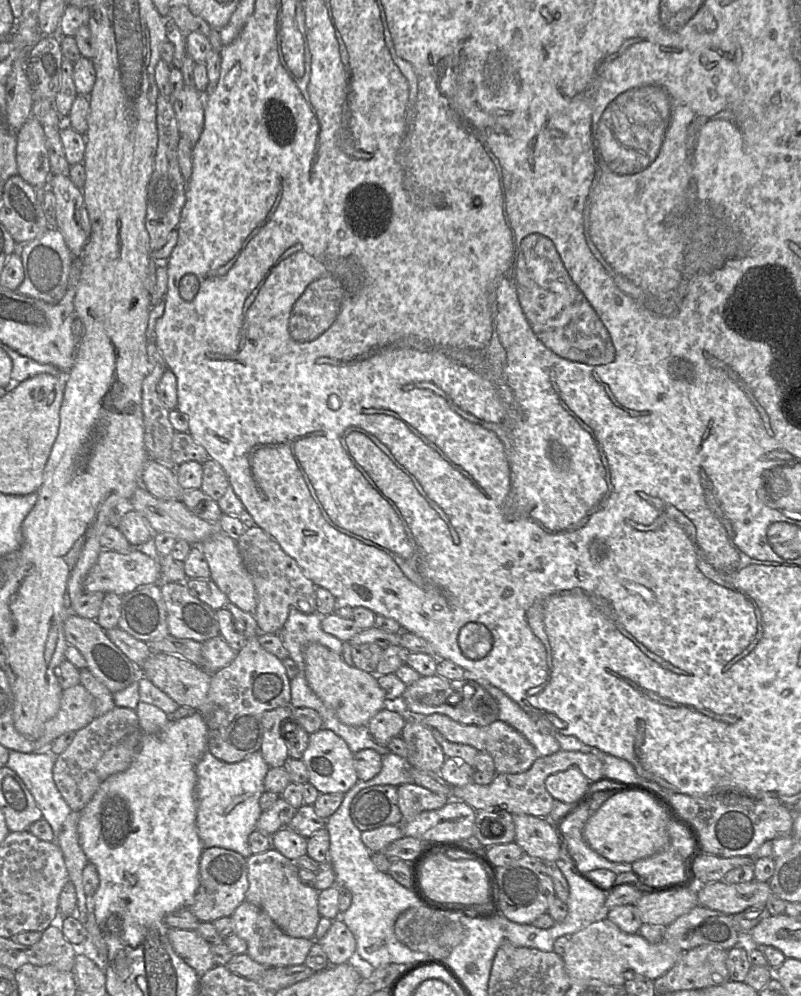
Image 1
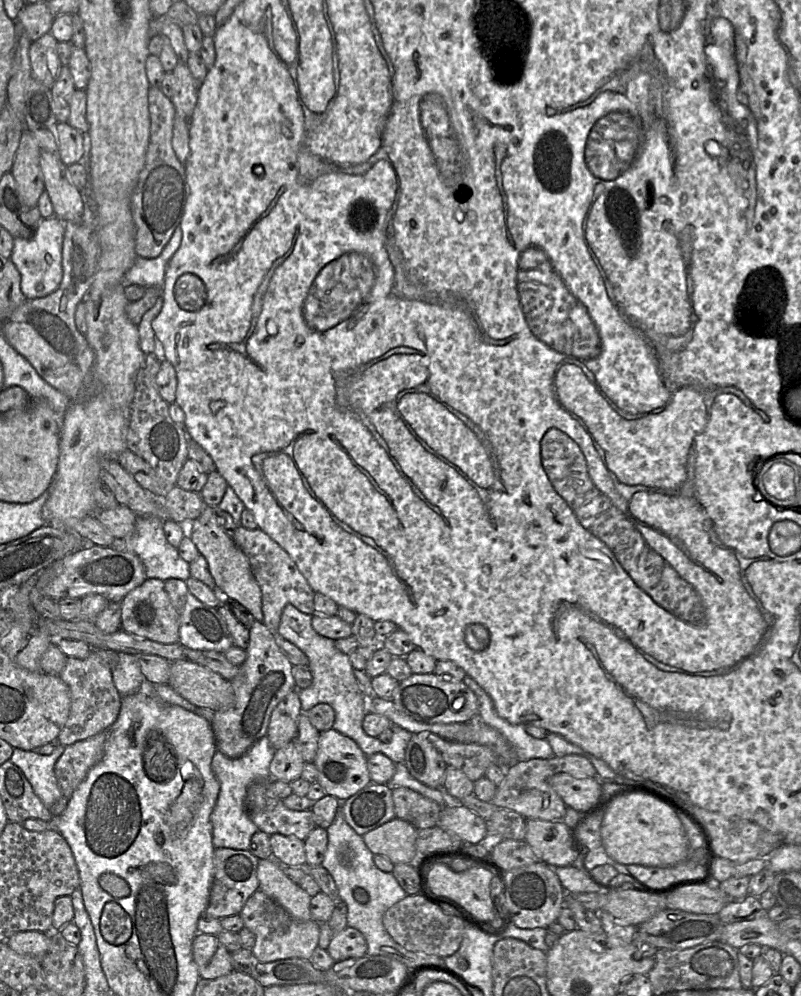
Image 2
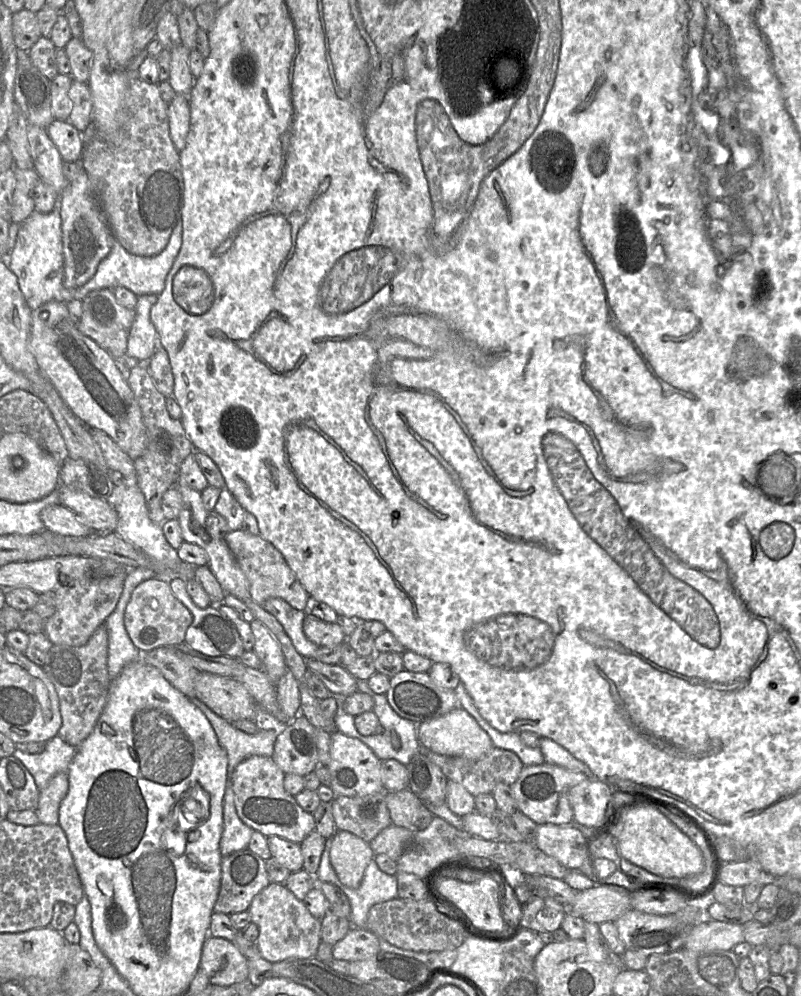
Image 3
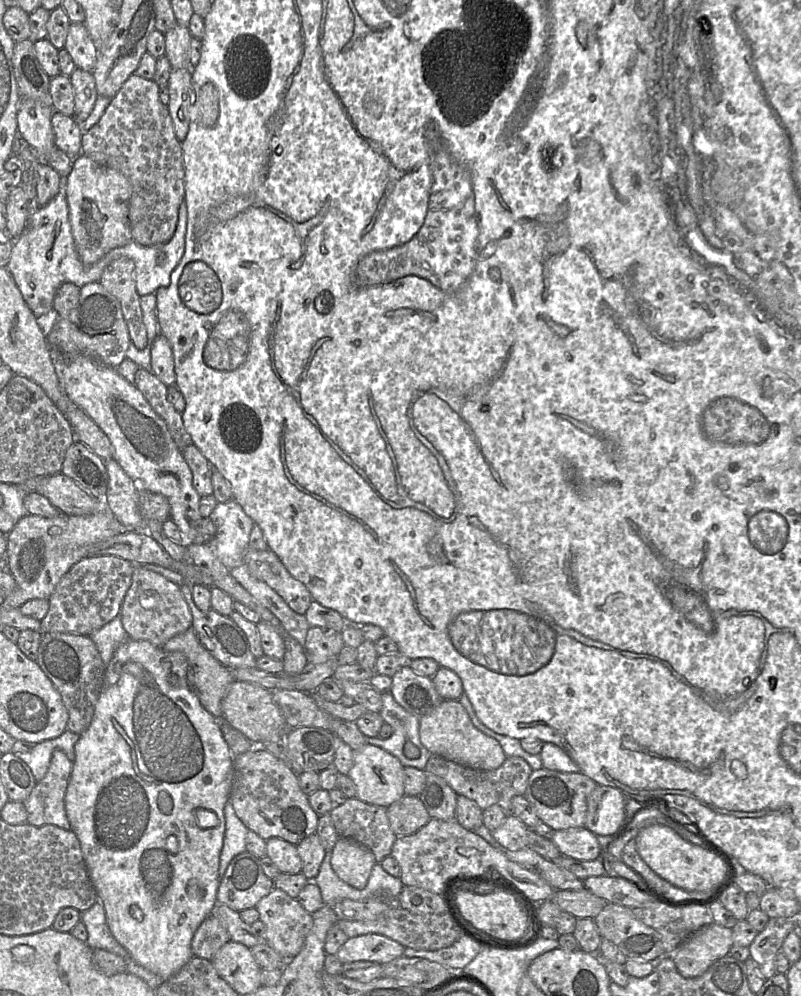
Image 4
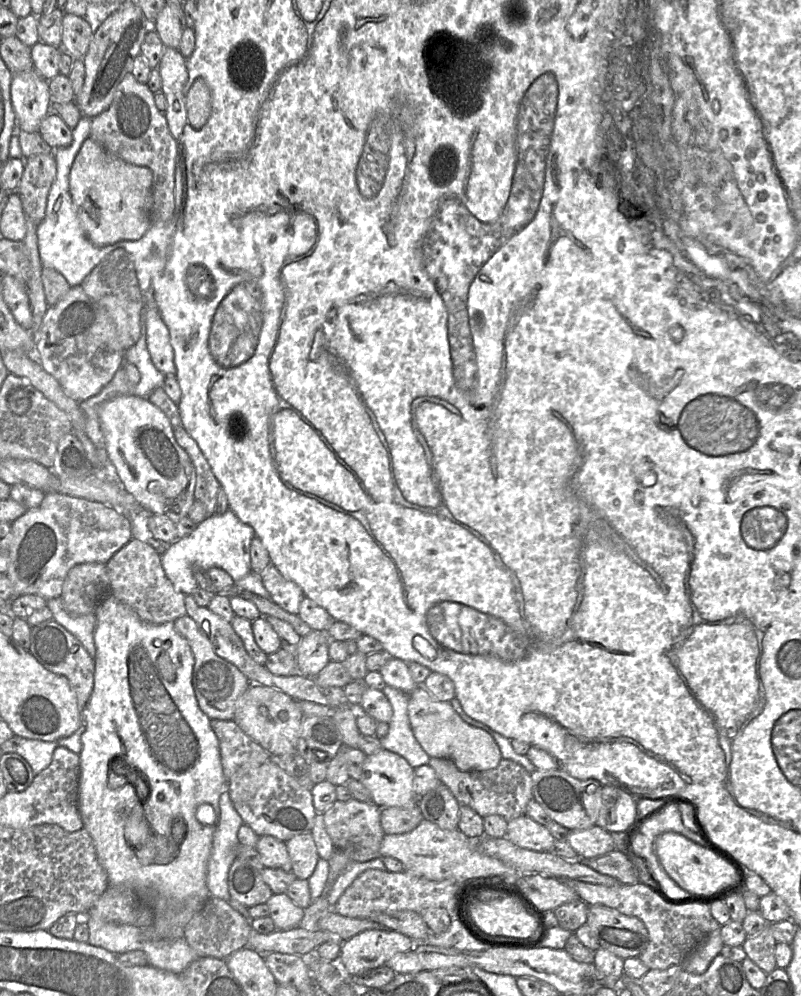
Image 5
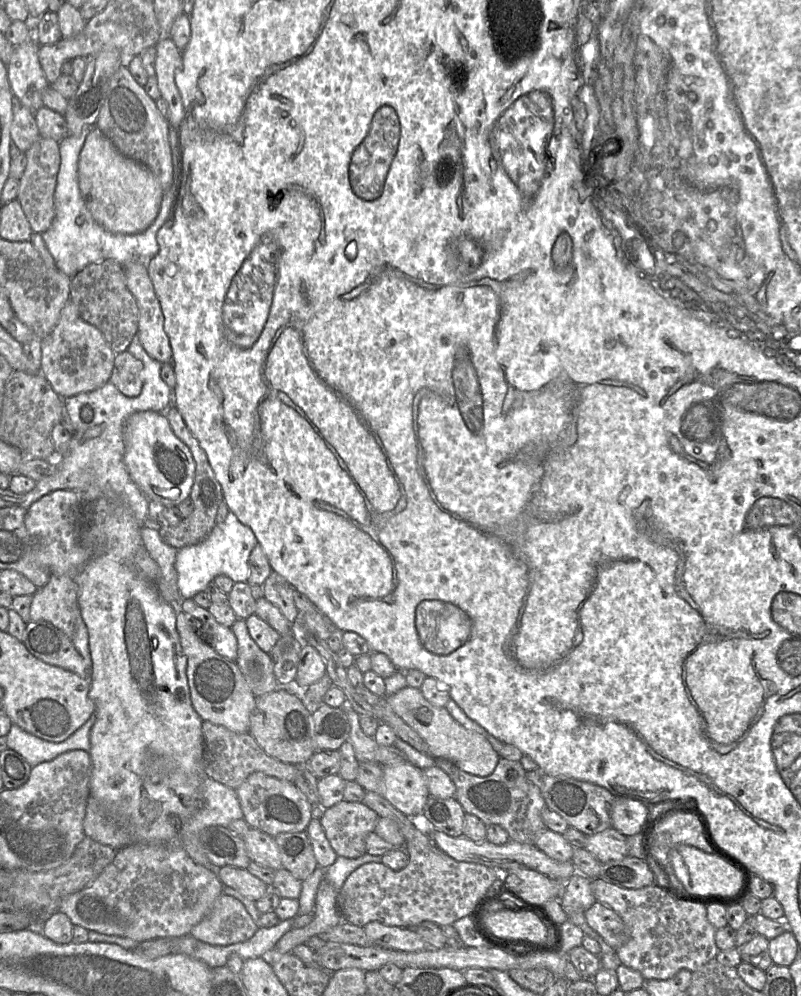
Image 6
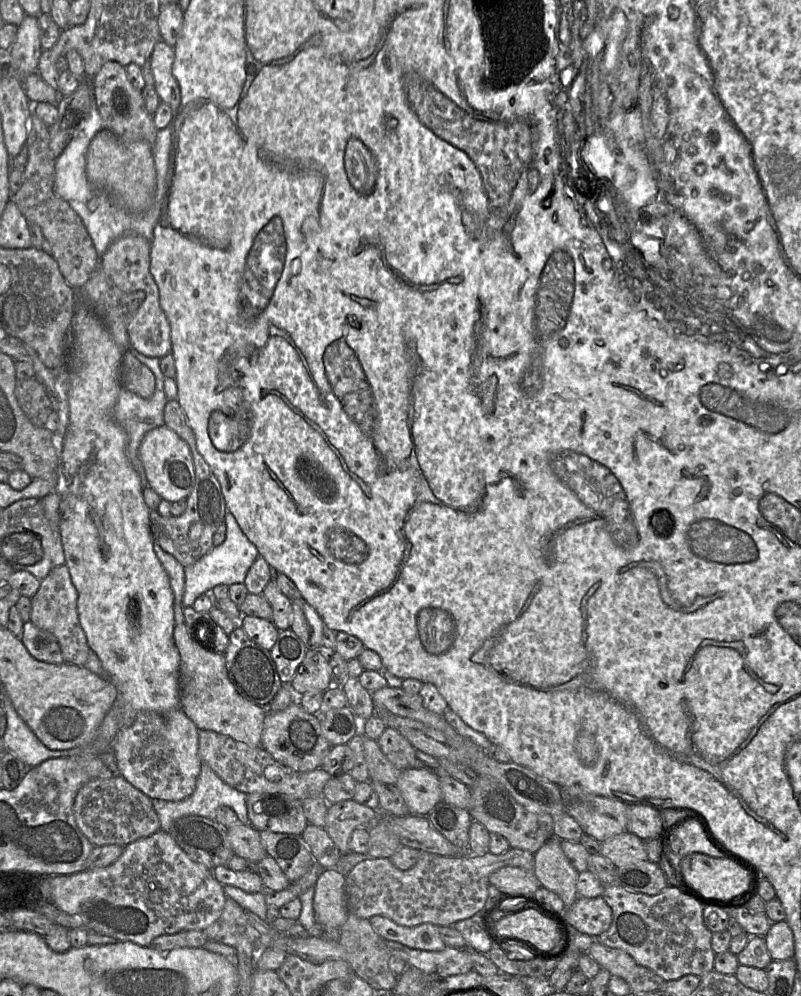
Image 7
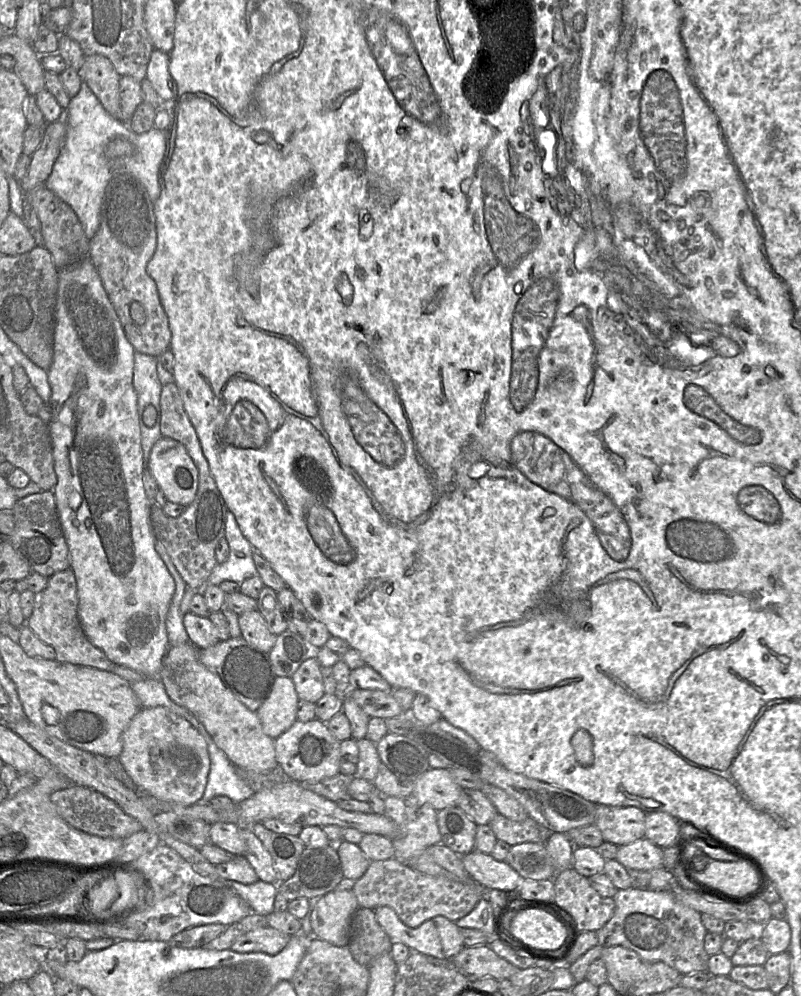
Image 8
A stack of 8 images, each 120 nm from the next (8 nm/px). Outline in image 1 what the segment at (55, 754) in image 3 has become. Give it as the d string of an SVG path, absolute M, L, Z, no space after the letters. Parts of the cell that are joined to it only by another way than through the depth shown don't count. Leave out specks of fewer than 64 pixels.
M10 750L8 755L6 767L13 770L21 778L34 798L37 807L41 810L42 818L51 826L53 833L52 842L58 844L57 839L63 823L72 810L54 783L52 769L57 756L49 750L35 751L32 753L21 753Z

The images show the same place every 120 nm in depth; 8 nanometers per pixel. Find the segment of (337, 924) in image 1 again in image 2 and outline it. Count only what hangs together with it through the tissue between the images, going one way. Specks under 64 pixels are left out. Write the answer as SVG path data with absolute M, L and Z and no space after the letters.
M347 926L341 932L334 934L327 951L335 962L341 962L366 956L368 946L364 935L359 930Z

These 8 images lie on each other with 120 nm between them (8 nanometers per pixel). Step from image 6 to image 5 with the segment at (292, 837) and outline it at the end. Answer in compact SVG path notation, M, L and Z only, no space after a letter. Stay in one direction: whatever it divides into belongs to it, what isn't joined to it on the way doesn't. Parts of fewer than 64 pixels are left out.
M311 832L296 835L285 842L292 863L291 872L307 880L315 870L319 856Z

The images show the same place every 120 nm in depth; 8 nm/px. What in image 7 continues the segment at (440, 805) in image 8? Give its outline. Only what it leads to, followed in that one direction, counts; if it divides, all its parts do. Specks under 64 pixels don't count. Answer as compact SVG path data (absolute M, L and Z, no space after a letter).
M405 769L401 771L395 786L413 815L427 816L442 801L439 776L432 769Z

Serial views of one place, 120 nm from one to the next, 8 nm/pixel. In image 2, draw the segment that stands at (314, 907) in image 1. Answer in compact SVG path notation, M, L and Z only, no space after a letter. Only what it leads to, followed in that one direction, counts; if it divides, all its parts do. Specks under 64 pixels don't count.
M273 858L260 859L257 868L259 890L281 905L294 919L309 921L311 896L289 879Z

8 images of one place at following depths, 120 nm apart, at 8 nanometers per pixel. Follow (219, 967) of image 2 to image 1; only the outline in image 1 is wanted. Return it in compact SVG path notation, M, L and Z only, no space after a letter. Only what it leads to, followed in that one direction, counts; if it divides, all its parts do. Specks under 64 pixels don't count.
M169 929L168 938L175 953L199 976L215 967L211 944L196 931Z

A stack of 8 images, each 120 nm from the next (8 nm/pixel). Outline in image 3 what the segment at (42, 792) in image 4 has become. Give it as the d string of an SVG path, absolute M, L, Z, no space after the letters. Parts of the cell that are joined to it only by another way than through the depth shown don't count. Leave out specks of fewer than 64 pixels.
M68 771L53 776L48 785L39 791L38 804L34 810L38 821L45 825L58 824L58 809L68 791Z

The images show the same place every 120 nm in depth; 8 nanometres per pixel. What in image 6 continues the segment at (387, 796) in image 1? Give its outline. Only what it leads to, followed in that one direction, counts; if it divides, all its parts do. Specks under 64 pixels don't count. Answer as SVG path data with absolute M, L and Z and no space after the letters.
M345 800L323 809L319 819L338 856L359 858L366 854L366 836L374 832L379 816L363 802Z

